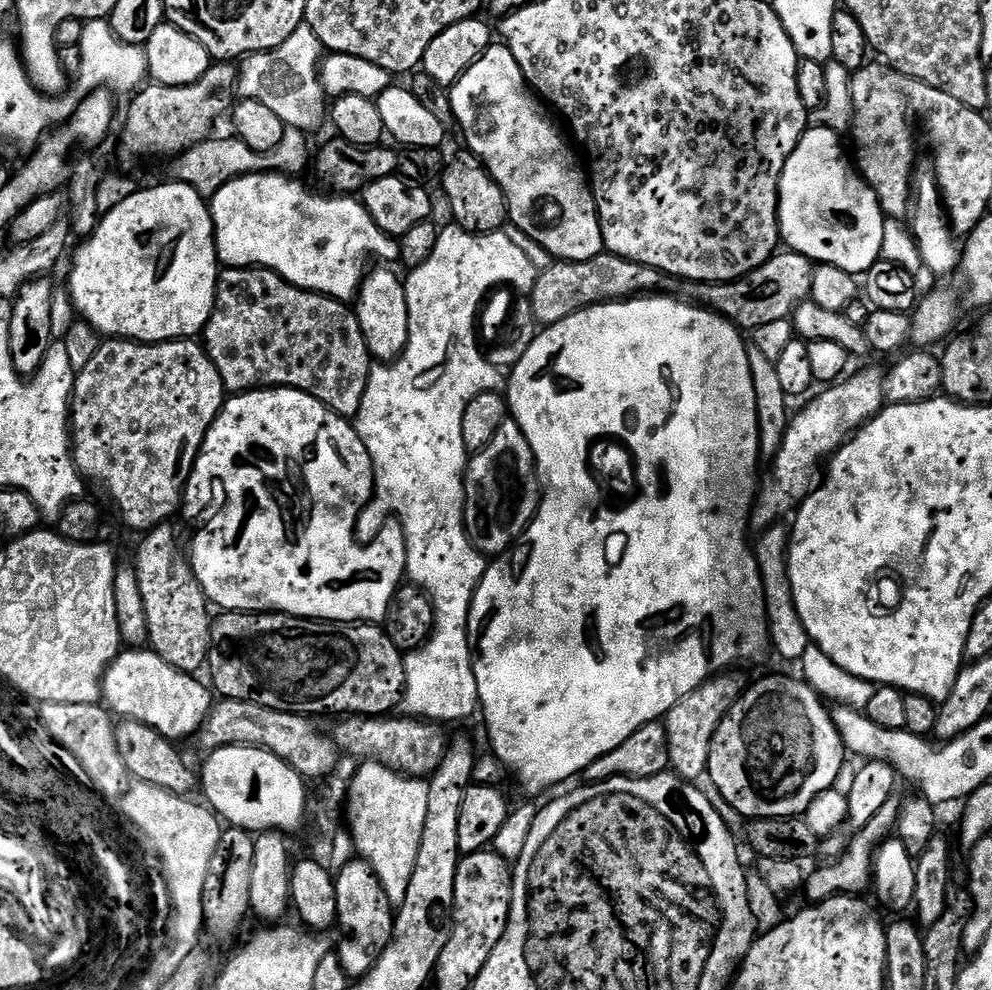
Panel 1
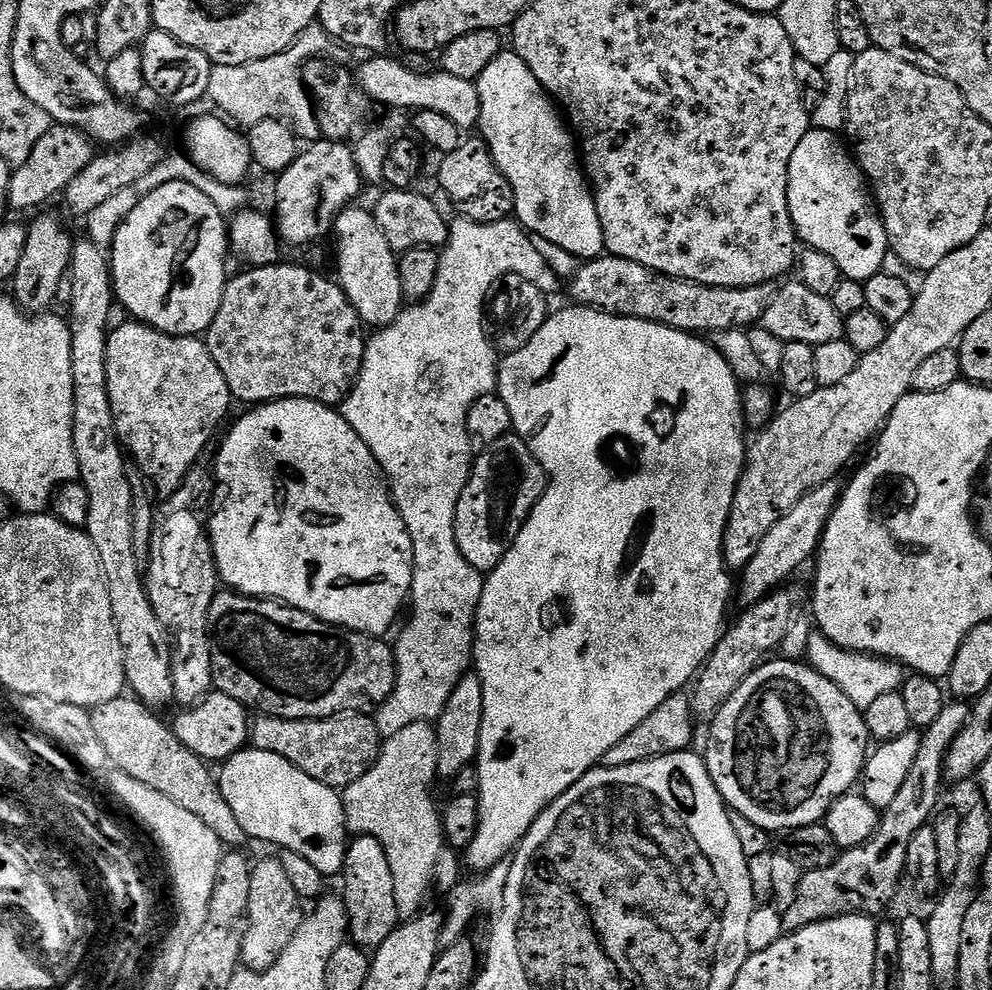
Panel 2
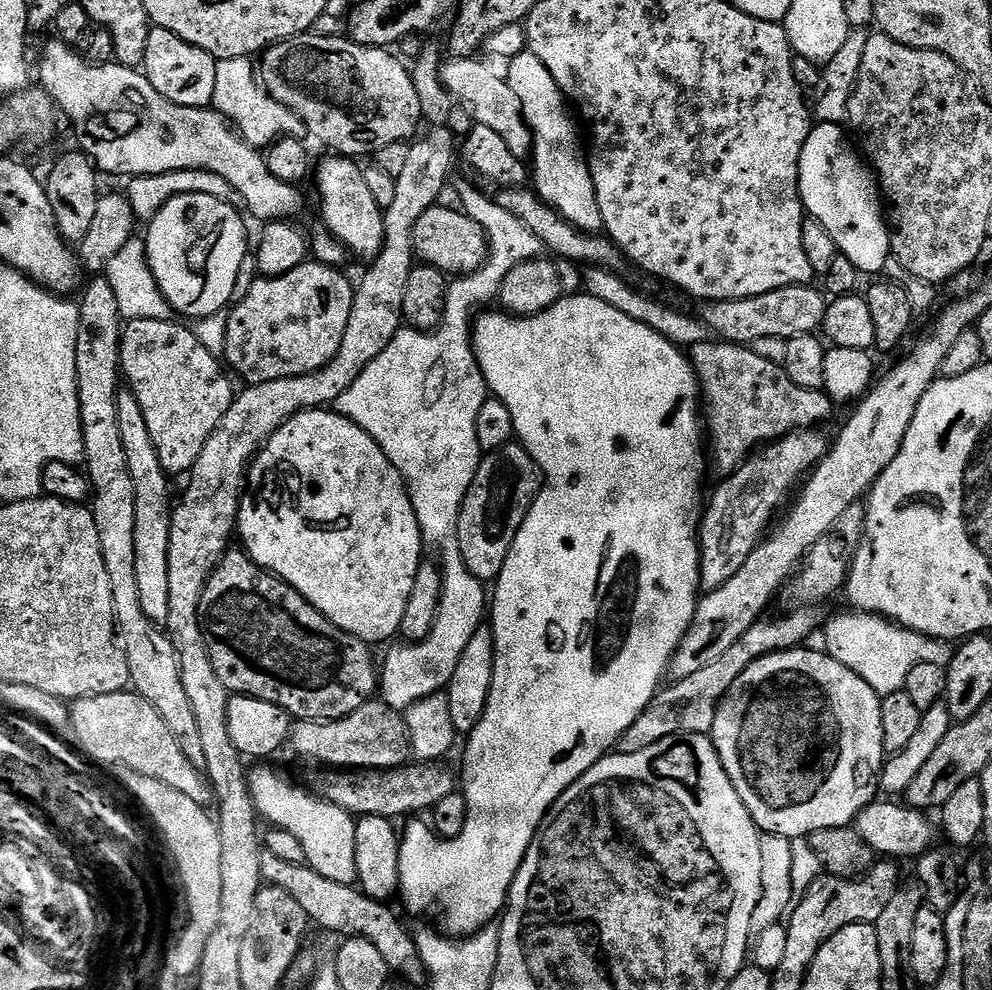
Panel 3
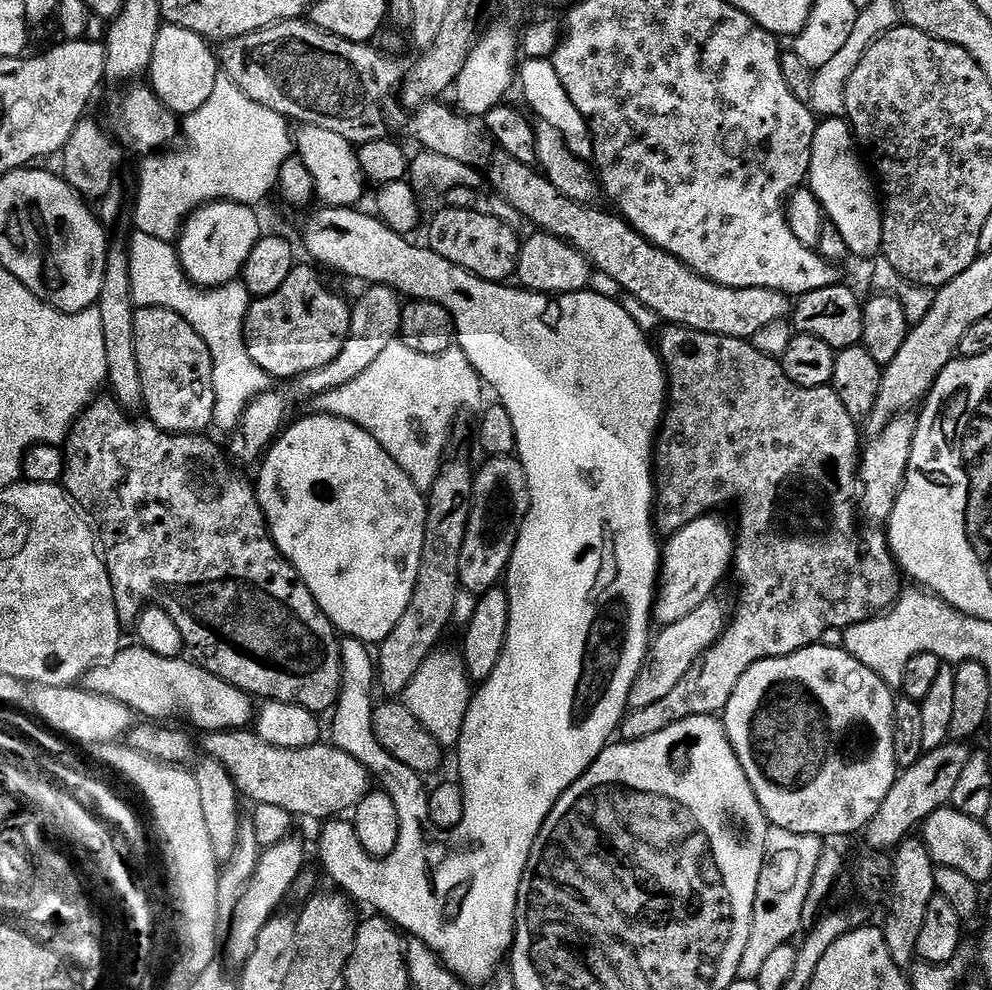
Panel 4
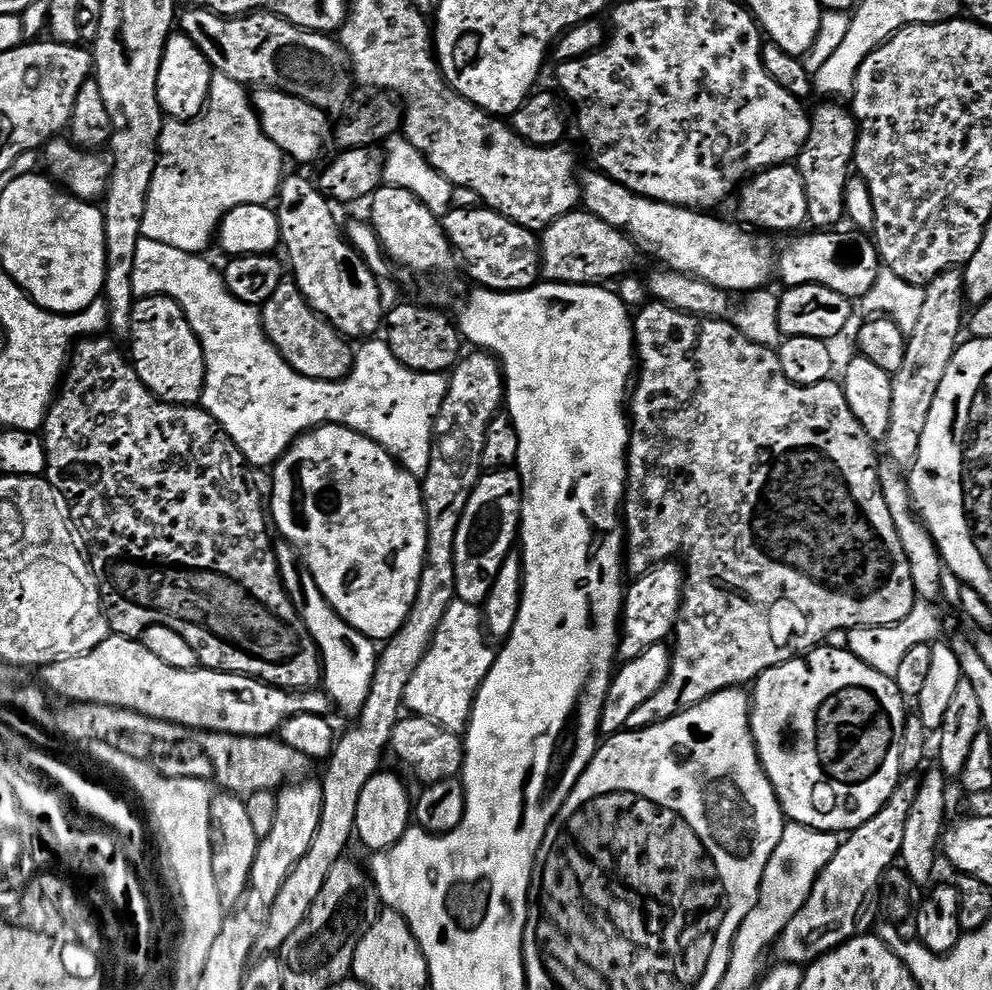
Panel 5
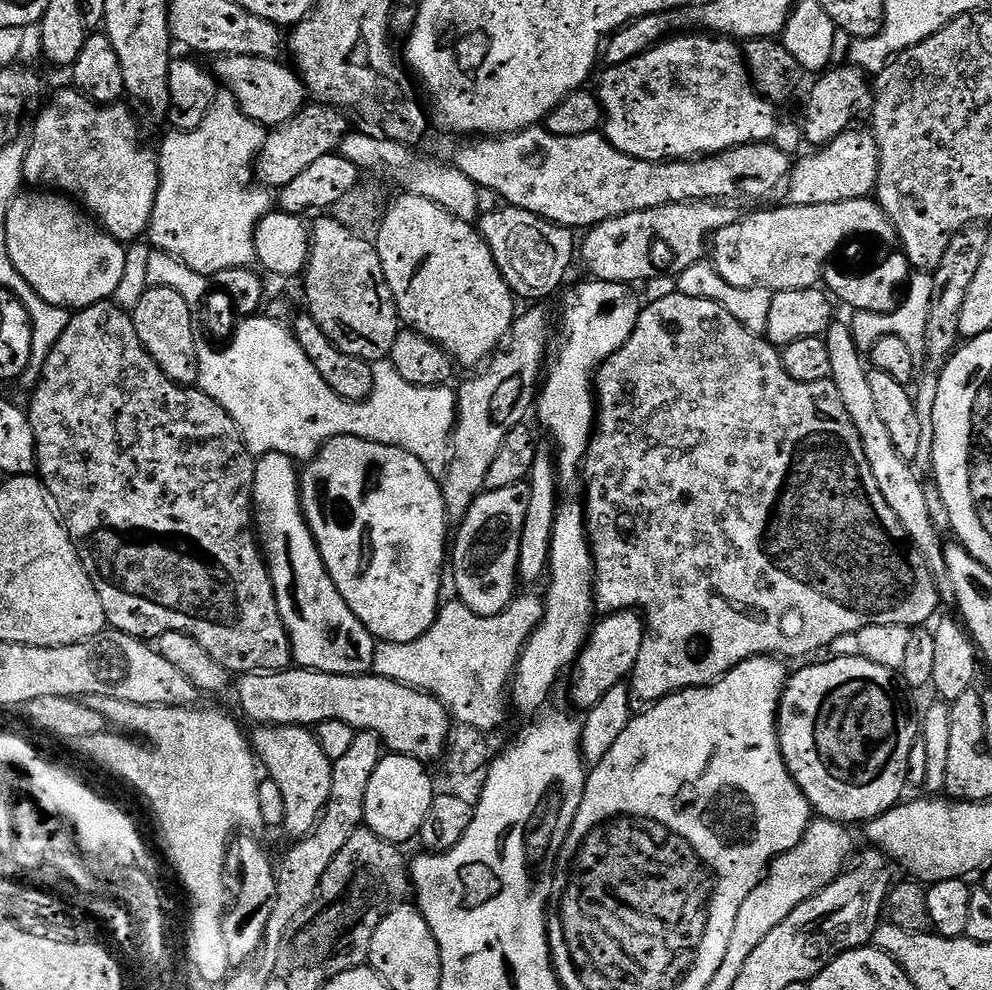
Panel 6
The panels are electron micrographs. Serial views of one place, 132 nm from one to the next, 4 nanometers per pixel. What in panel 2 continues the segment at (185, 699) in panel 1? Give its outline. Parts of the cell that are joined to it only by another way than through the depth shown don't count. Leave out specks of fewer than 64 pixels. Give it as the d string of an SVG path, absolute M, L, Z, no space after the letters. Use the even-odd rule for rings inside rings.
M211 691L202 700L180 710L173 720L170 720L172 733L190 750L205 762L223 762L235 752L243 752L250 740L250 712L242 702L230 698L230 694Z

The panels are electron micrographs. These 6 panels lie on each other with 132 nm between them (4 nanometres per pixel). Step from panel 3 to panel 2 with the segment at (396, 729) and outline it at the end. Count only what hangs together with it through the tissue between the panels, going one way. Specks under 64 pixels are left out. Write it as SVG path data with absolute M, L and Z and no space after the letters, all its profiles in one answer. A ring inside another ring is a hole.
M260 714L250 724L251 747L278 754L286 758L286 762L298 766L298 770L310 774L310 778L337 790L349 788L358 782L358 778L362 778L362 774L370 771L372 763L380 756L381 743L382 737L375 719L368 714L345 714L321 720L291 720Z

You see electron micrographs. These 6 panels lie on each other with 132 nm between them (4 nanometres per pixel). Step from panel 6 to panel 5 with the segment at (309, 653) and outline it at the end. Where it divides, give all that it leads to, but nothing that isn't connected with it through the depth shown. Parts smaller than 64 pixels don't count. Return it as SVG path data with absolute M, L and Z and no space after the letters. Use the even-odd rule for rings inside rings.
M287 542L275 545L276 561L280 567L280 577L306 626L306 630L314 638L320 651L322 665L322 688L337 709L341 708L351 718L359 717L366 706L366 698L370 694L370 682L374 678L378 648L358 630L354 630L326 602L322 590L314 582L310 570L304 565L304 557L300 551Z

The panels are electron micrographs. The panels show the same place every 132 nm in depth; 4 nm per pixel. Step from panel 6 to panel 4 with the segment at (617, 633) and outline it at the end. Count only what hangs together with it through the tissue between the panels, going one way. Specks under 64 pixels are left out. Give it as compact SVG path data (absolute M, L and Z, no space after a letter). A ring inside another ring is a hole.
M709 514L699 516L694 522L679 528L677 532L671 533L667 537L662 548L662 559L660 562L660 572L656 594L656 605L654 607L654 620L657 625L673 624L682 622L686 614L691 614L693 610L698 610L702 602L713 599L717 595L716 587L724 580L724 575L729 575L734 564L736 554L736 538L733 529L728 529L728 524L724 520L719 520L719 515Z

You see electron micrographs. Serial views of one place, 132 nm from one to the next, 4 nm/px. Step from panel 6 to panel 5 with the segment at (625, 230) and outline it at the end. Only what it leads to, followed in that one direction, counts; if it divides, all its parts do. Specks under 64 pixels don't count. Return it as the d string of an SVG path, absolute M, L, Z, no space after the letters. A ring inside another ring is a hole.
M587 210L568 212L543 229L541 241L541 273L543 279L557 284L601 285L626 276L638 257L638 250L624 233L602 222Z

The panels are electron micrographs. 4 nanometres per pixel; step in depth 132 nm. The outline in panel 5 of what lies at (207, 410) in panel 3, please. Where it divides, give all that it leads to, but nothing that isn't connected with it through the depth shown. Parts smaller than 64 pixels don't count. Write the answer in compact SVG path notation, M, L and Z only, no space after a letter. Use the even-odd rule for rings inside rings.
M141 296L132 305L132 352L136 373L154 395L168 404L200 404L204 393L204 351L182 306L168 296Z

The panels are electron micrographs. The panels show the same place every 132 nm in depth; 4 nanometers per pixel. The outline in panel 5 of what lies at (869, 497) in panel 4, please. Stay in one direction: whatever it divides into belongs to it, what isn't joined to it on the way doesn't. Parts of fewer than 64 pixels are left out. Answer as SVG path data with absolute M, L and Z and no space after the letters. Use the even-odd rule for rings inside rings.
M961 269L943 272L925 285L924 293L926 299L922 304L921 317L918 318L918 326L914 326L908 336L902 370L892 376L893 402L886 433L887 459L897 466L911 466L916 463L922 430L926 430L926 418L930 415L930 406L934 406L934 394L938 394L938 386L942 386L946 369L962 343L960 331L964 332L966 328L966 297Z

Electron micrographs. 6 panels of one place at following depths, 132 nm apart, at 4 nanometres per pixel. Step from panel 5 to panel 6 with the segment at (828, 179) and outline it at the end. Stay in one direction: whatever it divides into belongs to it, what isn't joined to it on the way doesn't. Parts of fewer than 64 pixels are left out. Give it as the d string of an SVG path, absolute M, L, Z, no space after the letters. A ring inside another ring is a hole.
M840 64L834 67L831 67L830 69L827 69L822 75L819 75L815 80L817 80L816 84L813 86L809 96L808 96L808 102L806 104L806 112L804 114L804 124L802 123L802 134L805 138L805 141L808 143L808 141L812 144L811 147L817 148L817 147L824 147L826 144L828 144L830 141L832 141L834 138L841 136L844 132L847 132L851 129L851 124L860 114L869 113L871 111L872 106L872 97L874 95L874 90L871 84L871 81L867 78L867 75L861 71L860 68L856 67L852 64Z

